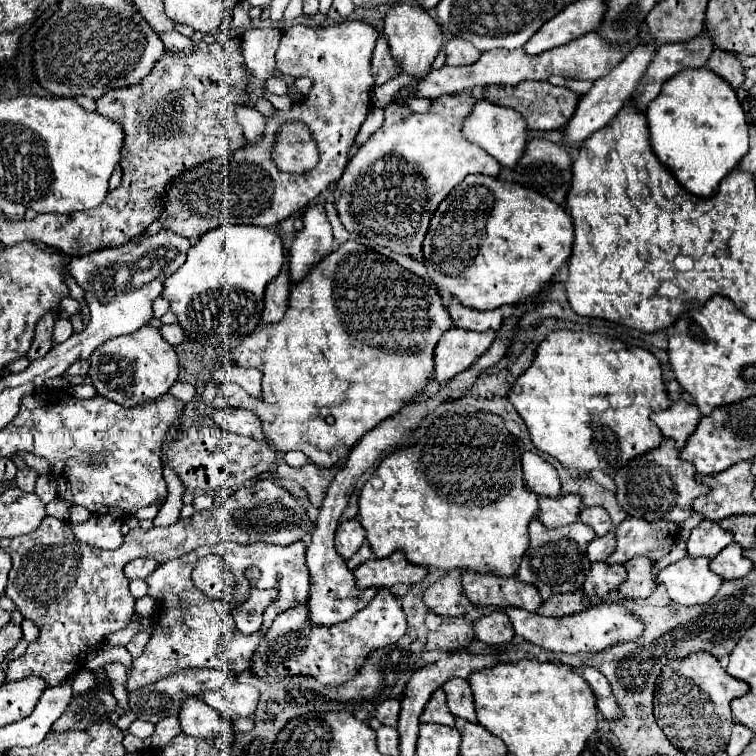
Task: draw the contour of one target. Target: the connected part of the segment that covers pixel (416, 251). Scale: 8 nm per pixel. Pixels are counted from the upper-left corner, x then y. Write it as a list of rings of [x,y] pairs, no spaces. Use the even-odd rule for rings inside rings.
[[[467,94],[441,96],[433,100],[433,106],[425,114],[411,112],[401,104],[393,102],[385,108],[383,126],[371,134],[371,138],[355,152],[349,160],[345,174],[337,180],[335,192],[335,208],[343,226],[349,232],[369,238],[379,246],[387,246],[393,252],[407,254],[415,260],[421,260],[421,242],[429,228],[429,220],[437,208],[437,204],[457,186],[467,174],[485,174],[497,176],[501,164],[493,160],[485,150],[467,142],[461,134],[461,122],[465,114],[469,114],[475,98]]]

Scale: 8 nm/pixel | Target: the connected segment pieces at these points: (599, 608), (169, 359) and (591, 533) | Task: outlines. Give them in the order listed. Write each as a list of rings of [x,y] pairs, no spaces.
[[[597,604],[597,606],[585,608],[577,614],[561,616],[561,618],[547,618],[547,616],[539,616],[535,612],[517,610],[513,606],[505,608],[503,612],[509,616],[517,636],[523,636],[525,640],[529,640],[537,646],[543,646],[547,650],[565,652],[565,654],[599,652],[617,642],[627,642],[627,640],[639,638],[643,632],[643,624],[637,618],[633,618],[633,614],[621,604]]]
[[[149,326],[133,332],[133,336],[121,336],[103,342],[99,350],[91,354],[89,362],[89,378],[91,384],[97,388],[97,394],[127,408],[147,400],[157,400],[173,386],[179,374],[179,362],[173,346],[163,340],[157,328]]]
[[[531,520],[531,524],[529,524],[531,544],[517,570],[517,578],[537,586],[543,600],[551,598],[553,594],[579,590],[583,586],[585,576],[589,574],[591,562],[587,558],[587,546],[593,538],[595,538],[595,530],[591,526],[585,526],[583,522],[547,530],[539,520]]]

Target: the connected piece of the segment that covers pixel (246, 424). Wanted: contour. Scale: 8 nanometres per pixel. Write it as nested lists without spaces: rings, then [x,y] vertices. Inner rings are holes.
[[[213,408],[209,414],[209,420],[217,424],[223,430],[249,436],[255,440],[263,440],[263,430],[261,430],[261,420],[251,410],[245,408]]]

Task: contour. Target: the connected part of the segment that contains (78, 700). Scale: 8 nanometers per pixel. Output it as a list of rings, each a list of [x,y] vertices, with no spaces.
[[[103,668],[95,672],[95,682],[97,682],[95,690],[73,694],[69,702],[69,710],[65,710],[59,722],[53,724],[51,728],[53,734],[63,734],[65,730],[85,730],[93,726],[93,722],[109,720],[111,712],[115,712],[117,708],[117,700],[113,696],[111,680],[107,678]]]

